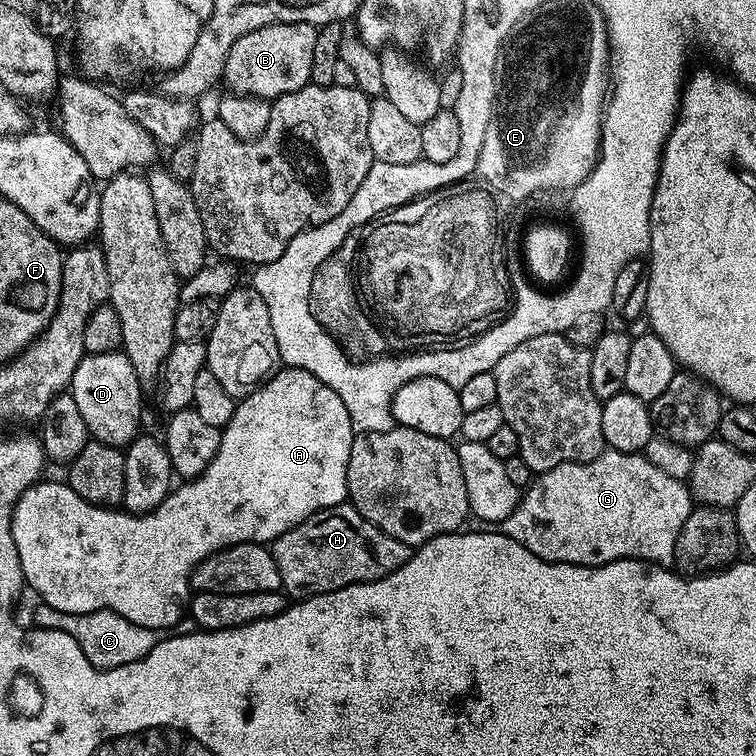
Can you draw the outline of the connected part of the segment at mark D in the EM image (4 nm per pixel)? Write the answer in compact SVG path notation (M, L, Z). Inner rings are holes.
M123 351L85 355L70 385L70 394L74 402L78 402L89 437L95 443L109 444L121 450L127 449L142 432L140 415L144 412L144 396L140 391L142 385L138 374Z

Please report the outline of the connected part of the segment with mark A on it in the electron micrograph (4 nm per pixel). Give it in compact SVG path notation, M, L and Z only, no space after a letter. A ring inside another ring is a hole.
M281 367L272 373L260 387L254 389L249 396L244 397L236 406L236 413L230 422L222 429L218 454L212 459L210 466L196 479L181 483L173 487L168 497L145 516L133 516L131 512L117 510L112 506L101 506L86 502L67 482L60 484L44 484L37 482L21 494L13 512L12 530L15 545L18 546L18 555L22 562L22 572L25 576L25 585L40 595L39 599L54 610L62 610L66 614L86 614L109 608L111 612L122 614L134 626L146 626L157 630L172 630L180 620L180 600L187 601L190 596L190 577L196 566L214 552L223 548L233 548L235 544L263 544L276 541L279 536L286 534L294 526L298 526L306 518L318 514L327 508L333 508L348 500L348 487L346 486L346 466L350 462L350 446L354 435L354 425L350 414L346 410L346 402L338 398L326 382L314 378L301 368Z

